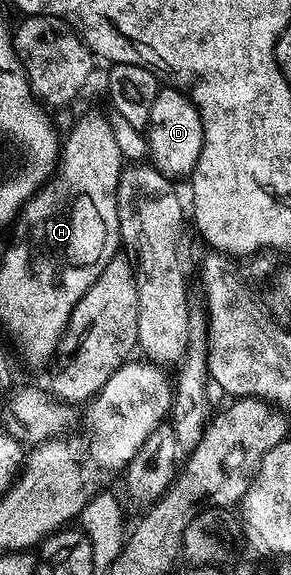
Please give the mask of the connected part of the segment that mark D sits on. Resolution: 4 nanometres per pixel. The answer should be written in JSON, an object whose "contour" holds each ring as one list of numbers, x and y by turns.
{"contour":[[170,85,159,90,157,101,153,101,153,109,149,113,145,136,150,158,155,158,153,166,156,171,168,177,190,176,203,148,203,122,199,116,199,110,184,92]]}

